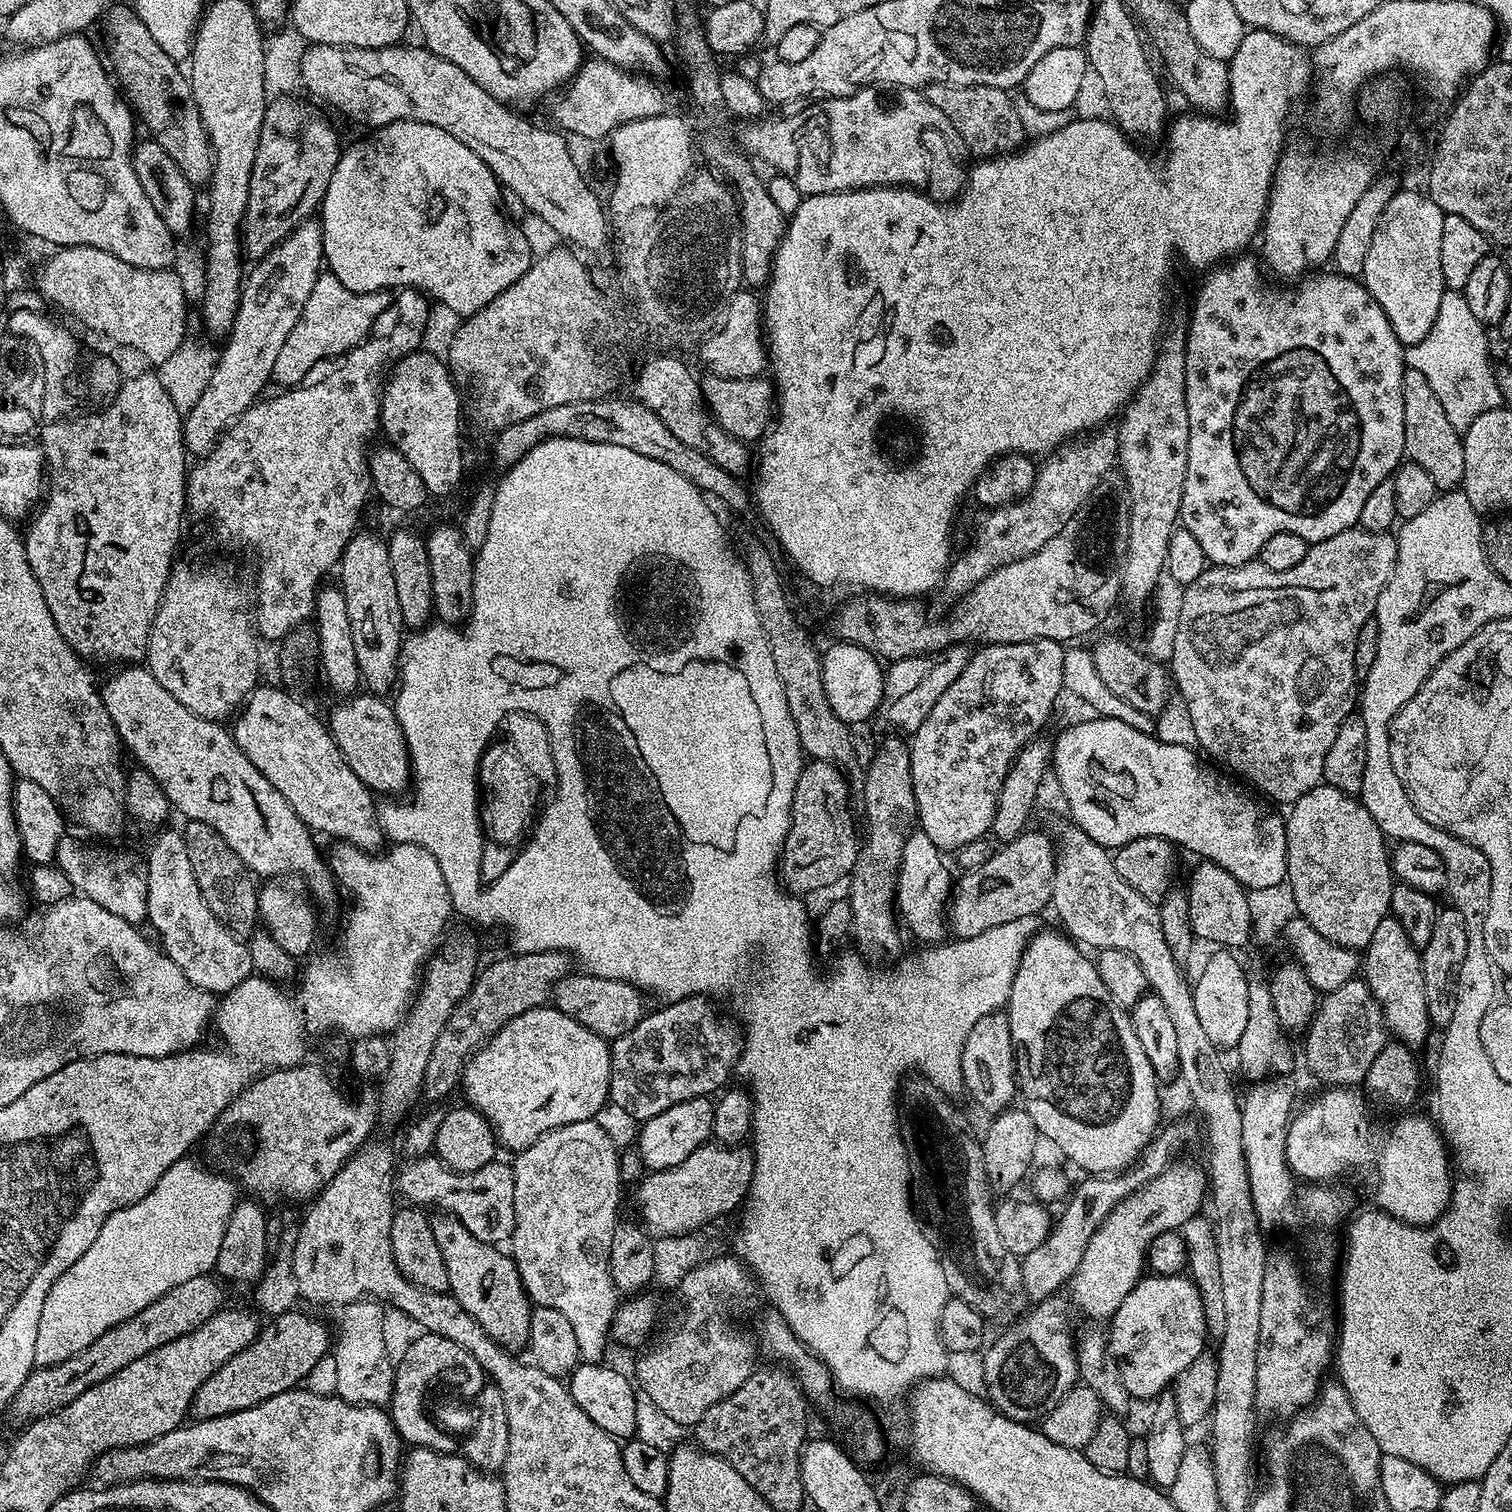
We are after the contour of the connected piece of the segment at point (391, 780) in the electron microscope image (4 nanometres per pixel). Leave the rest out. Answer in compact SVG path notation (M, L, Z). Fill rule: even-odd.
M353 694L339 701L341 704L326 716L328 731L340 747L342 758L350 770L354 770L354 774L358 774L361 782L373 793L407 793L412 783L412 759L408 757L406 738L396 717L395 707L389 701L387 704L383 695L360 695Z

